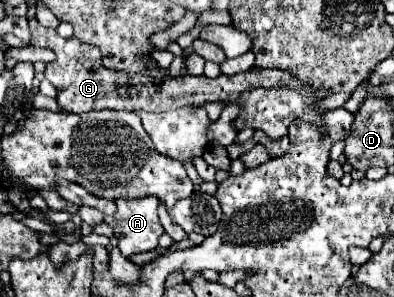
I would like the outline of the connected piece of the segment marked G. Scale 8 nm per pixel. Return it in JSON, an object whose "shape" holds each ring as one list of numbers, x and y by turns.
{"shape":[[36,18,30,20,30,34,34,40,34,46,50,48,56,54,56,60,46,64,46,78,54,84,58,90,58,104,66,112,82,114,90,110,124,110,124,112,164,112,164,110,174,110,186,104,206,104,214,100,224,100,224,102,236,102,240,96,248,90,254,88,286,88,292,90,300,96,310,96,310,98,328,98,332,96,330,88,316,88,294,74,280,72,280,70,258,70,258,72,240,72,234,76,220,74,218,78,208,78,204,74,196,76,190,72,170,76,170,70,166,70,166,82,162,82,158,88,152,82,152,76,144,74,128,74,128,72,118,72,110,70,102,64,102,54,96,46,84,44,78,38,60,38,56,30,42,26]]}

